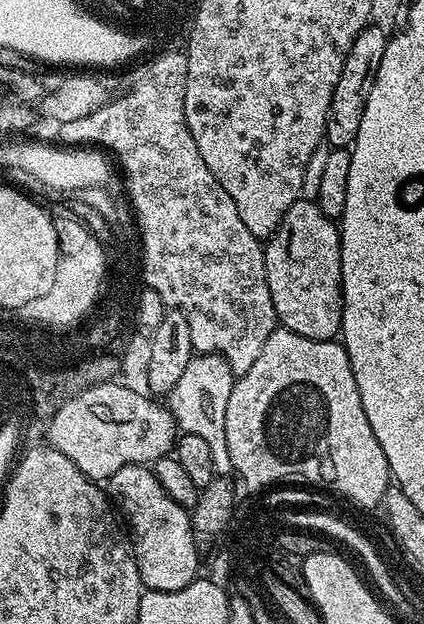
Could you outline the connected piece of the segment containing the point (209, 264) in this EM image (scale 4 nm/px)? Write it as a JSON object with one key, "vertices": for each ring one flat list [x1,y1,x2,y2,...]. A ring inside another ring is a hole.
{"vertices":[[186,52,163,53,148,63,147,70,136,79,135,86,128,93,120,92,104,106,93,111,92,114,59,125,57,131,59,131,60,139,64,141,64,143,62,142,64,146,102,147,108,154,115,153,114,160,117,165,117,160,119,160,120,166,118,165,118,168,125,178,129,205,135,208,133,217,138,222,139,233,142,237,142,280,144,285,157,291,157,295,161,295,163,304,167,309,179,309,185,315,185,319,189,319,189,331,193,334,193,347,196,354,215,353,218,357,223,357,225,363,229,363,232,373,238,375,249,371,249,367,253,367,257,355,261,355,261,347,265,347,265,339,269,339,269,335,277,327,273,299,269,295,269,283,265,279,265,259,263,258,263,245,260,238,253,236,249,227,245,227,245,223,241,223,241,215,237,215,237,207,233,204,233,199,229,199,229,191,225,191,225,187,221,187,221,183,217,183,217,179,213,179,213,171,209,171,209,167,205,167,205,159,201,159,201,151,197,151,197,143,193,143,193,135,185,123,186,82]]}

